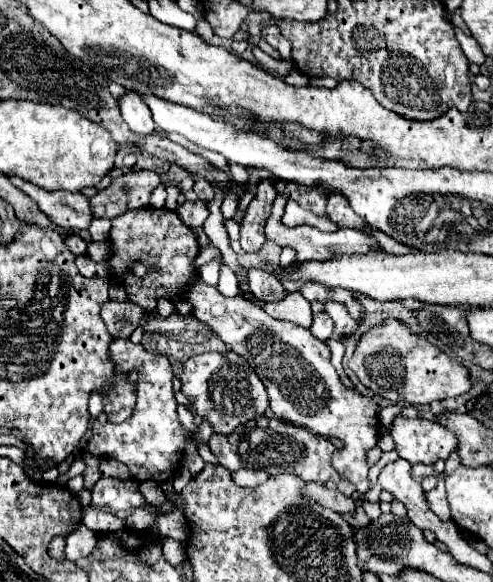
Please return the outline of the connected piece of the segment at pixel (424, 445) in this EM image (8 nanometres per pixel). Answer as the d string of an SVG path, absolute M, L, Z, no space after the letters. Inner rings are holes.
M395 417L391 437L403 459L411 465L433 465L435 461L447 461L451 451L457 449L457 437L437 421Z

